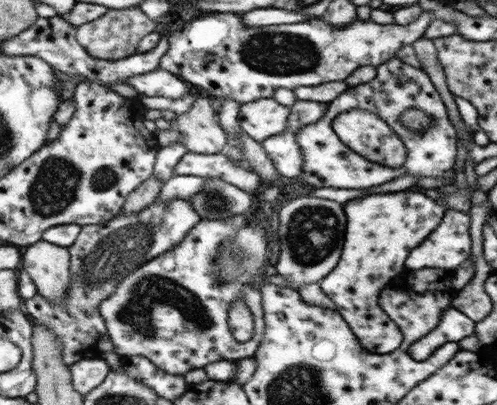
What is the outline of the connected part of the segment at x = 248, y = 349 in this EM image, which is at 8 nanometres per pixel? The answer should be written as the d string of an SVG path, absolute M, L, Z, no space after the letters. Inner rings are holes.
M244 213L228 216L226 220L206 220L205 218L202 218L198 221L198 224L192 228L192 230L188 231L188 234L184 237L184 240L178 244L178 246L171 248L168 252L163 252L160 256L156 256L152 260L147 260L144 264L141 264L138 268L130 272L130 275L122 279L120 284L118 284L115 288L114 294L107 296L104 300L102 300L99 306L100 316L104 319L107 333L110 335L113 342L113 352L119 355L122 359L127 359L133 356L144 356L149 358L158 368L161 368L168 373L182 375L190 372L191 370L203 368L210 363L215 363L221 360L238 361L239 359L254 355L265 331L265 316L263 313L261 291L256 286L243 285L242 283L236 281L236 279L228 284L222 283L222 285L220 285L217 283L216 275L214 275L214 271L216 271L216 258L220 259L221 254L224 251L227 251L229 244L233 243L233 238L237 235L238 230L243 227L243 224L245 226L246 220L248 219L249 214ZM239 296L243 298L245 305L250 309L254 321L254 332L252 333L250 340L242 343L238 342L234 338L228 322L231 302L234 302L237 298L239 298Z

